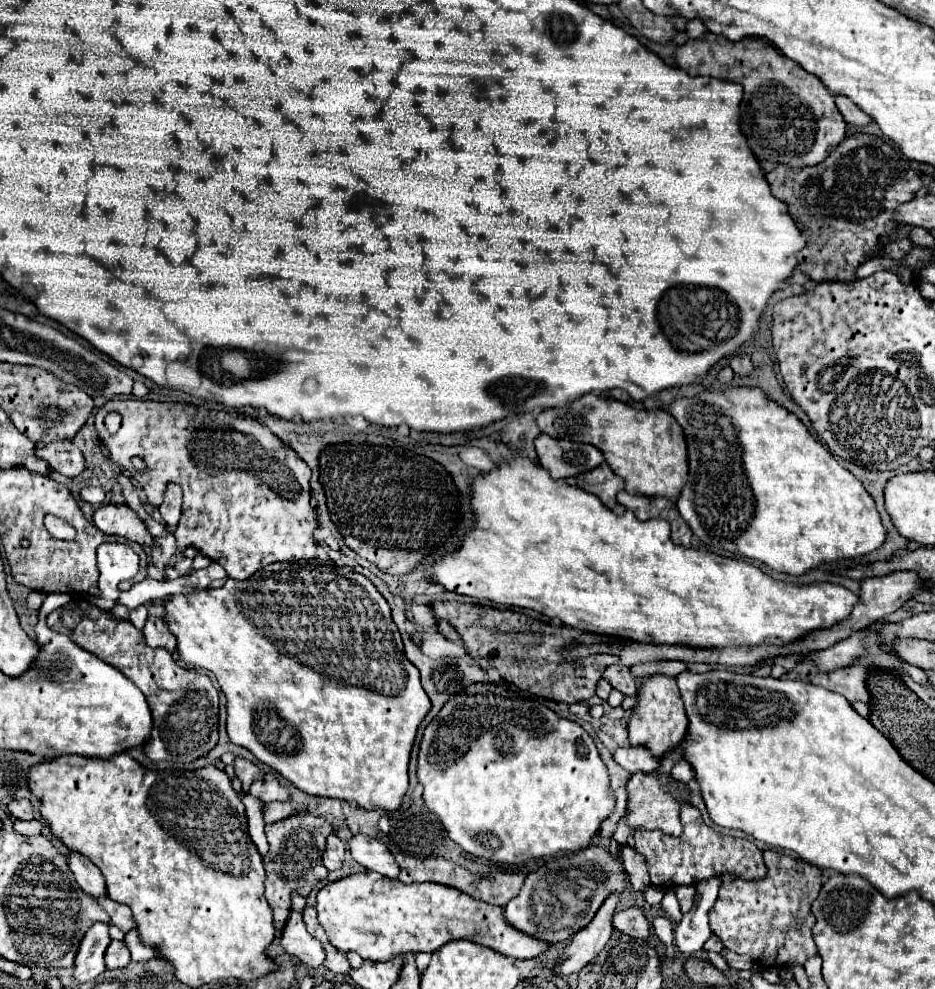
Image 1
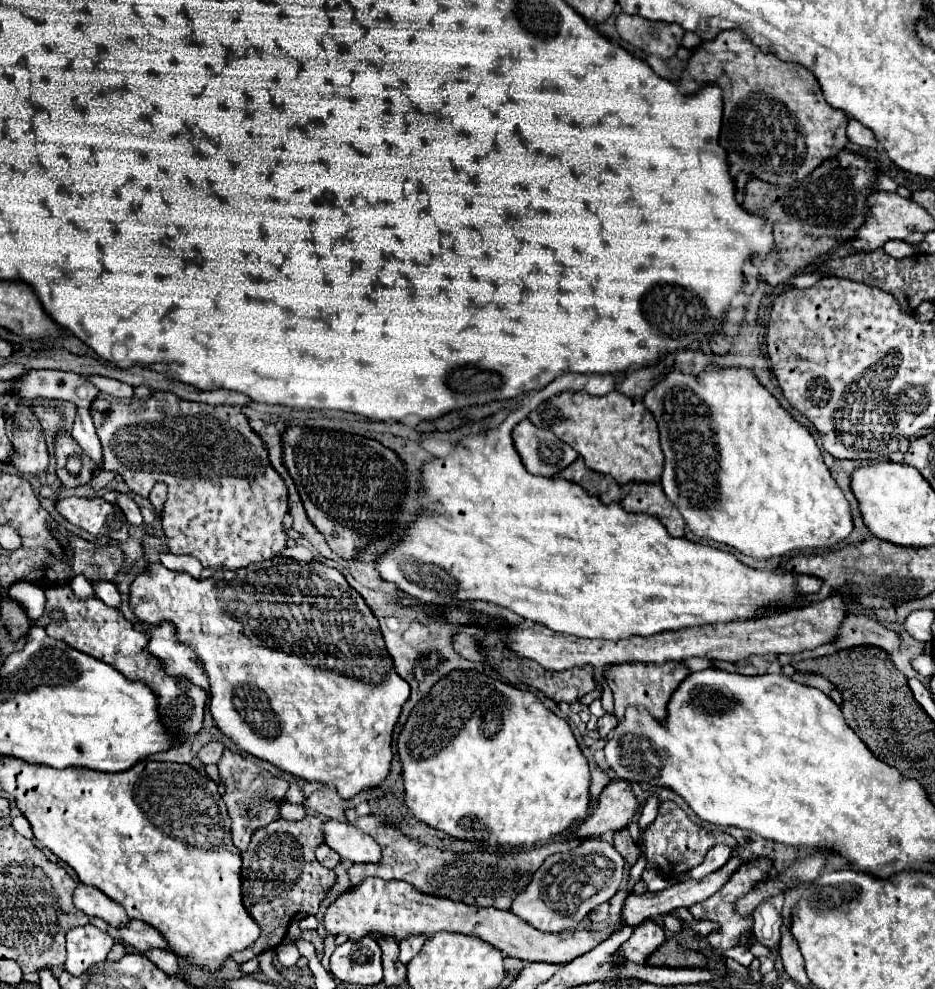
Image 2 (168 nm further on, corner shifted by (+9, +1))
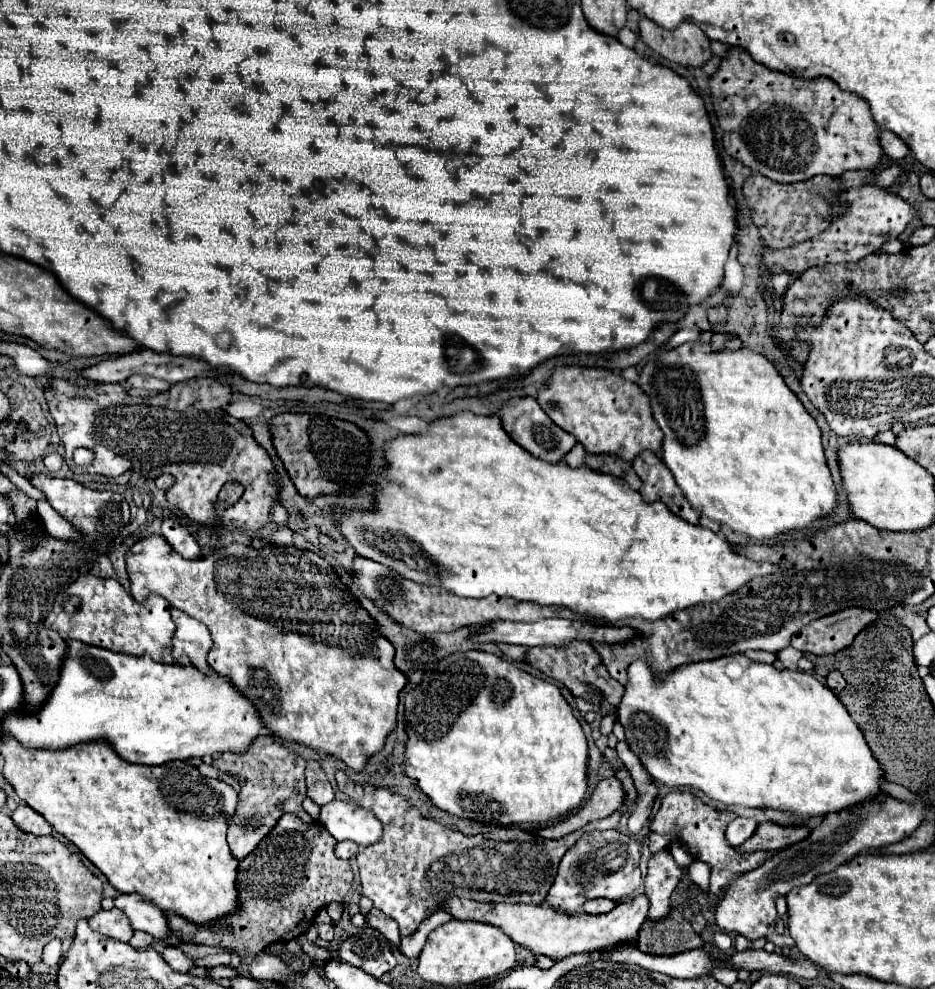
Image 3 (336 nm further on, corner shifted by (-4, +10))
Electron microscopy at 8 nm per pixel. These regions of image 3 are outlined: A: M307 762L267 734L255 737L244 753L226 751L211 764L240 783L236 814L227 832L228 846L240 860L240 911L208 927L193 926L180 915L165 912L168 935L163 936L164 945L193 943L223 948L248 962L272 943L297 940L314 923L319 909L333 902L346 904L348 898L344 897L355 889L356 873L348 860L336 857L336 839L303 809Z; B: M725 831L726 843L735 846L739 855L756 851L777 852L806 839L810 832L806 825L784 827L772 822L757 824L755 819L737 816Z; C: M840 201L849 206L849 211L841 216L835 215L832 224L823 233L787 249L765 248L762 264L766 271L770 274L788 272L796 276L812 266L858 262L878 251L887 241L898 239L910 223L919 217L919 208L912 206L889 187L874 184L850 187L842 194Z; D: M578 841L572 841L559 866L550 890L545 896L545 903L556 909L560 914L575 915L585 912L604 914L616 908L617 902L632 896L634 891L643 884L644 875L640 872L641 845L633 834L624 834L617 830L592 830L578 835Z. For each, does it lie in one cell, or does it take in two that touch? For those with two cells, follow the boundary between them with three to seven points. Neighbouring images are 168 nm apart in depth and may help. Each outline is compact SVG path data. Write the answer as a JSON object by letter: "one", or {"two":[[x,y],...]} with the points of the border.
{"A":{"two":[[313,822],[305,822],[291,812],[284,813],[254,848],[240,860]]},"B":{"two":[[757,824],[754,832],[736,847]]},"C":"one","D":{"two":[[616,902],[606,897],[591,898],[582,907],[583,911]]}}

